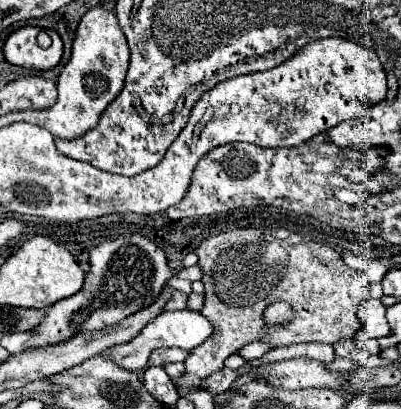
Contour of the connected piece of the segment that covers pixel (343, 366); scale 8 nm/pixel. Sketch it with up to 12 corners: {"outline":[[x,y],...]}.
{"outline":[[336,358],[326,366],[338,372],[352,372],[358,364],[350,358]]}

